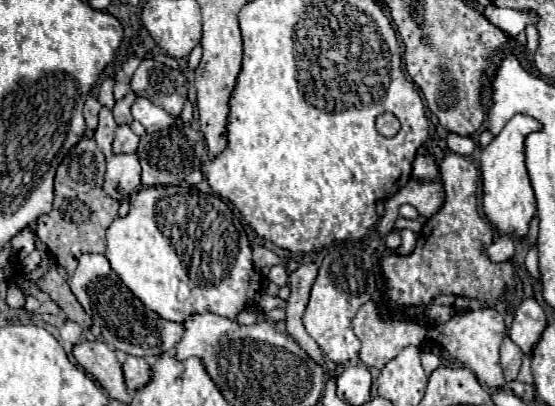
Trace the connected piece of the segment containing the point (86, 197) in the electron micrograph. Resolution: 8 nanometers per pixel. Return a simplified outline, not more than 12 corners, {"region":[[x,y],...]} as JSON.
{"region":[[81,138],[55,176],[35,234],[71,276],[105,252],[119,202],[101,186],[105,156]]}

